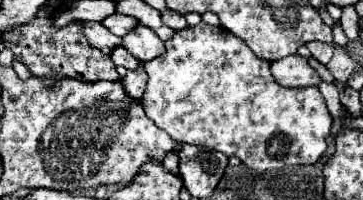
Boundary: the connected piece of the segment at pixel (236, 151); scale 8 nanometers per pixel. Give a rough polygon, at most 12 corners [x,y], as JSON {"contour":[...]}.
{"contour":[[200,21],[144,65],[146,117],[256,171],[312,165],[332,115]]}

